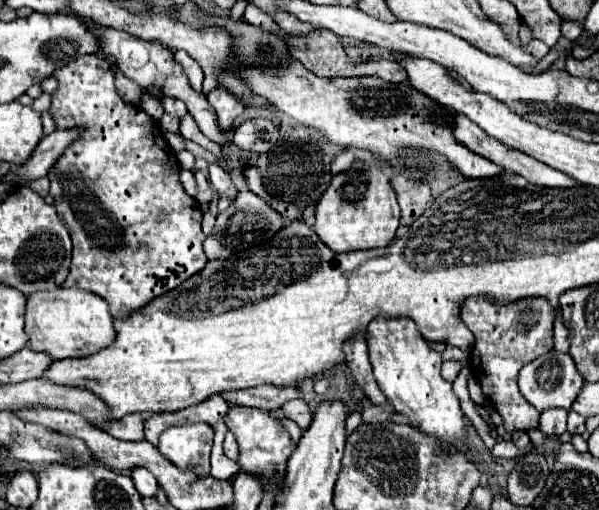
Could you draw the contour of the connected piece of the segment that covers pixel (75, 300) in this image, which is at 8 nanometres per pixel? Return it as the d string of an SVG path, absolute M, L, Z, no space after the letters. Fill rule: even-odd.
M54 289L38 291L28 297L26 305L28 347L38 353L48 353L52 359L76 359L104 349L114 339L112 315L102 297L84 289Z

